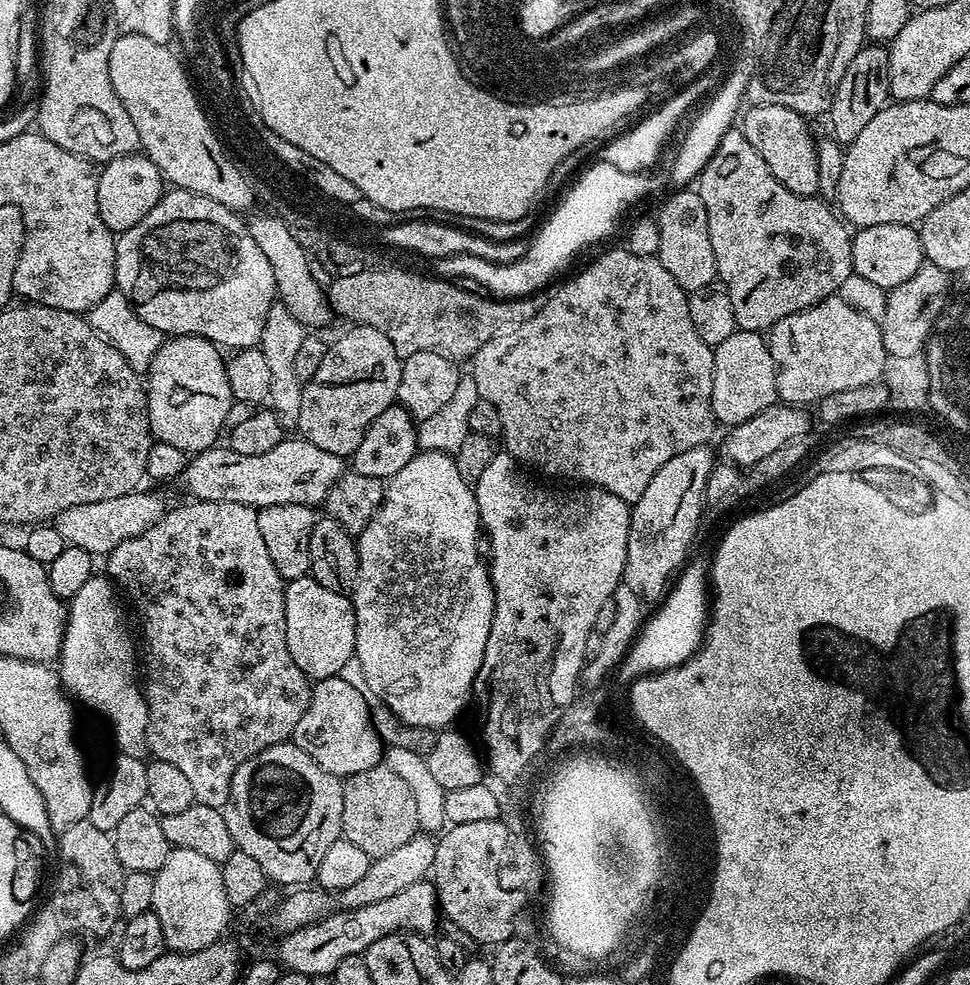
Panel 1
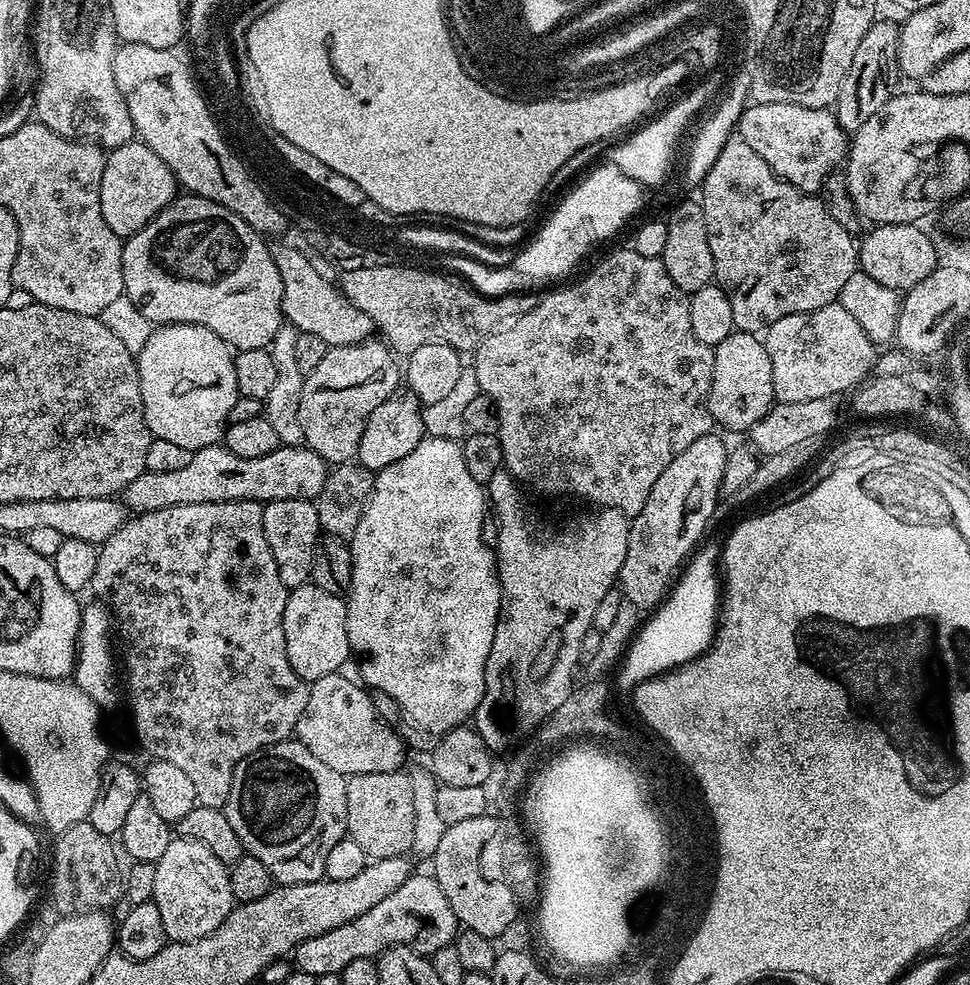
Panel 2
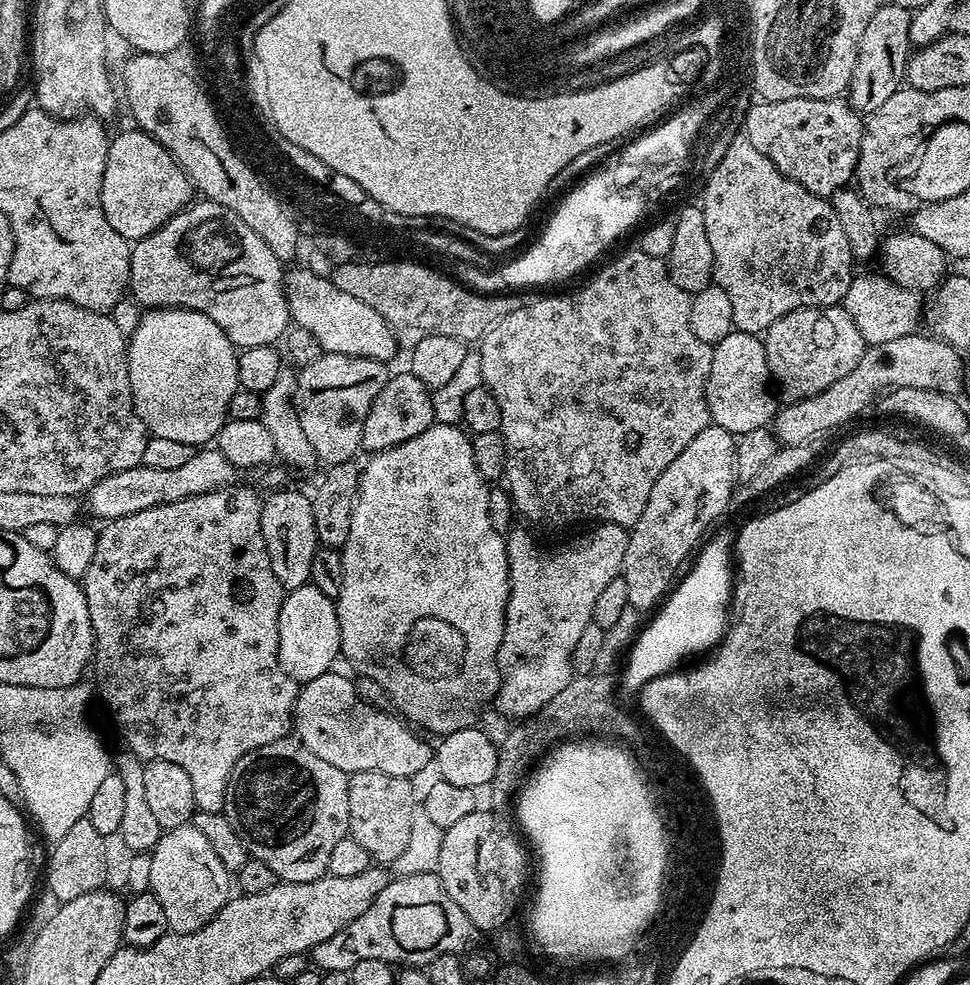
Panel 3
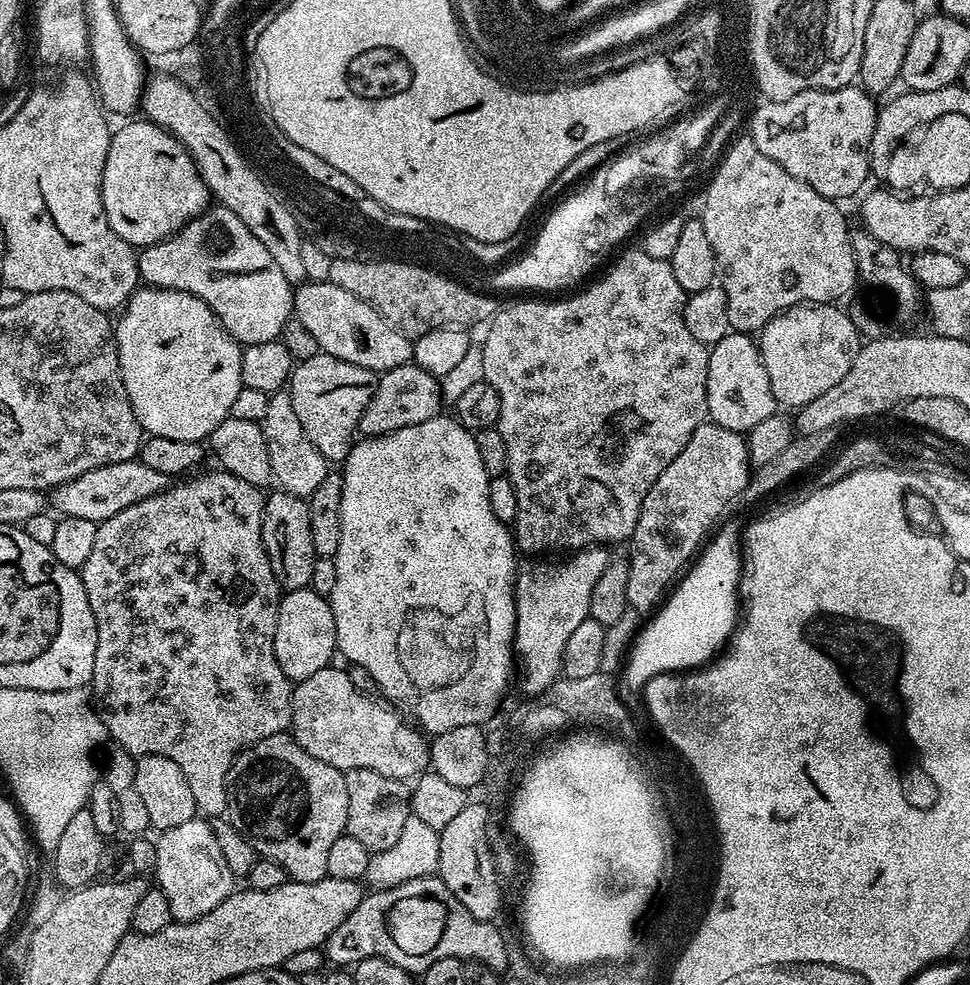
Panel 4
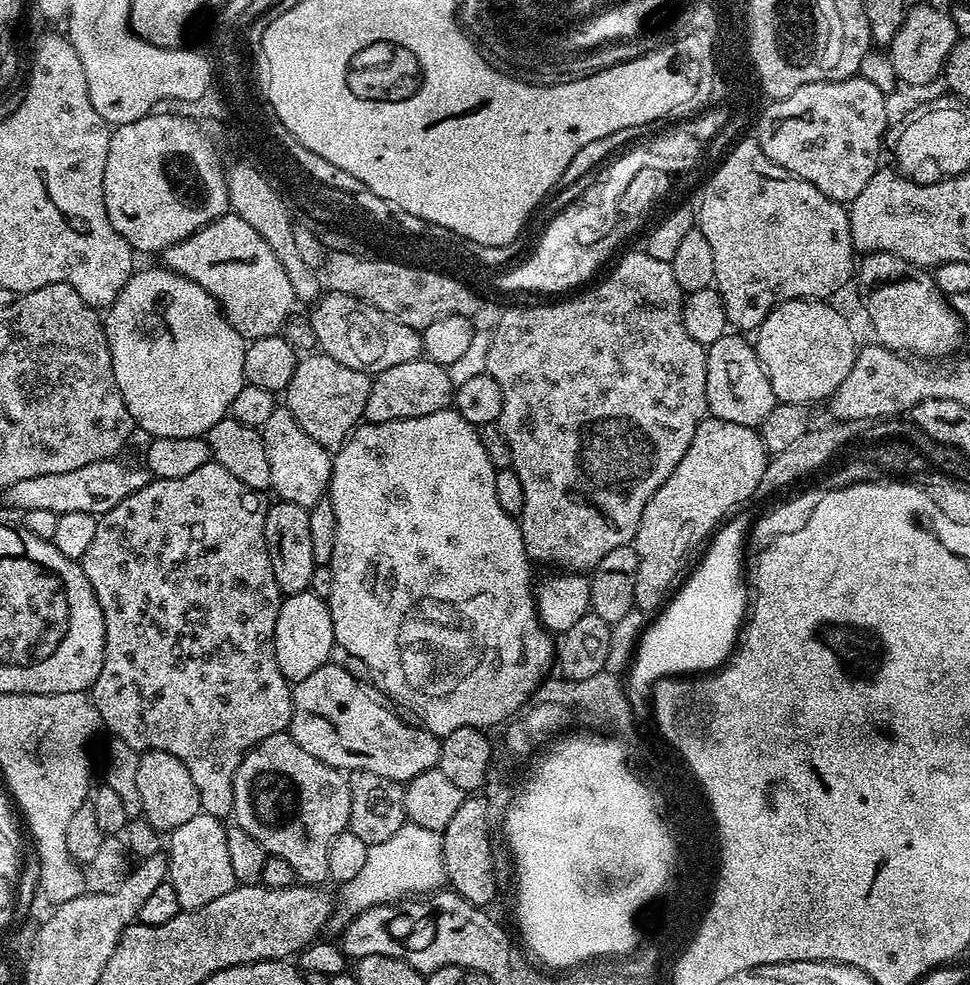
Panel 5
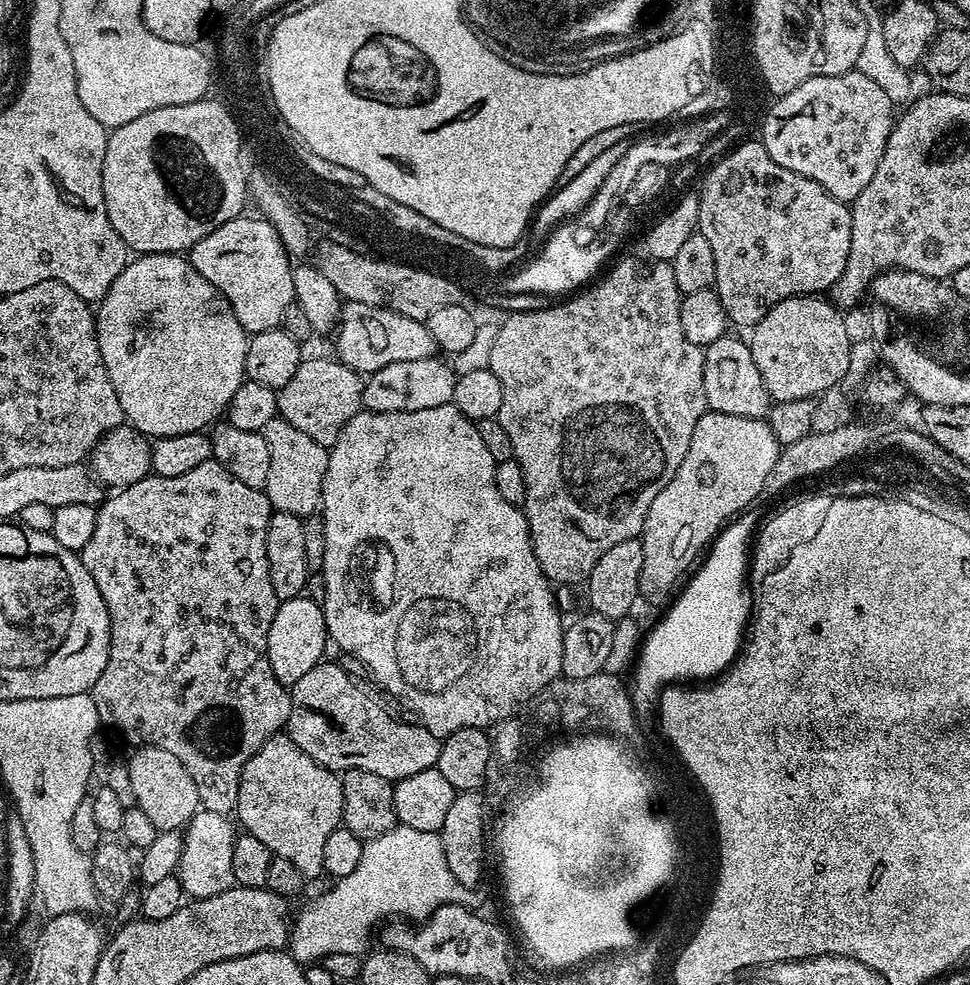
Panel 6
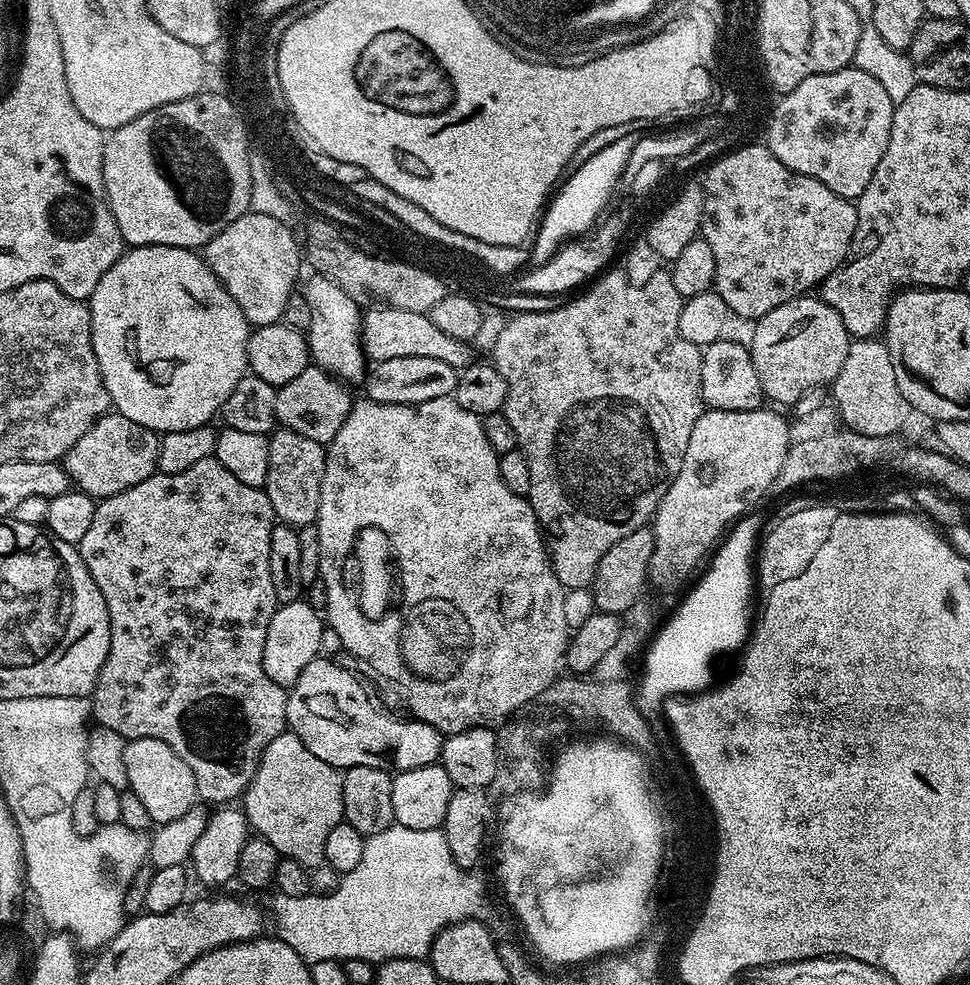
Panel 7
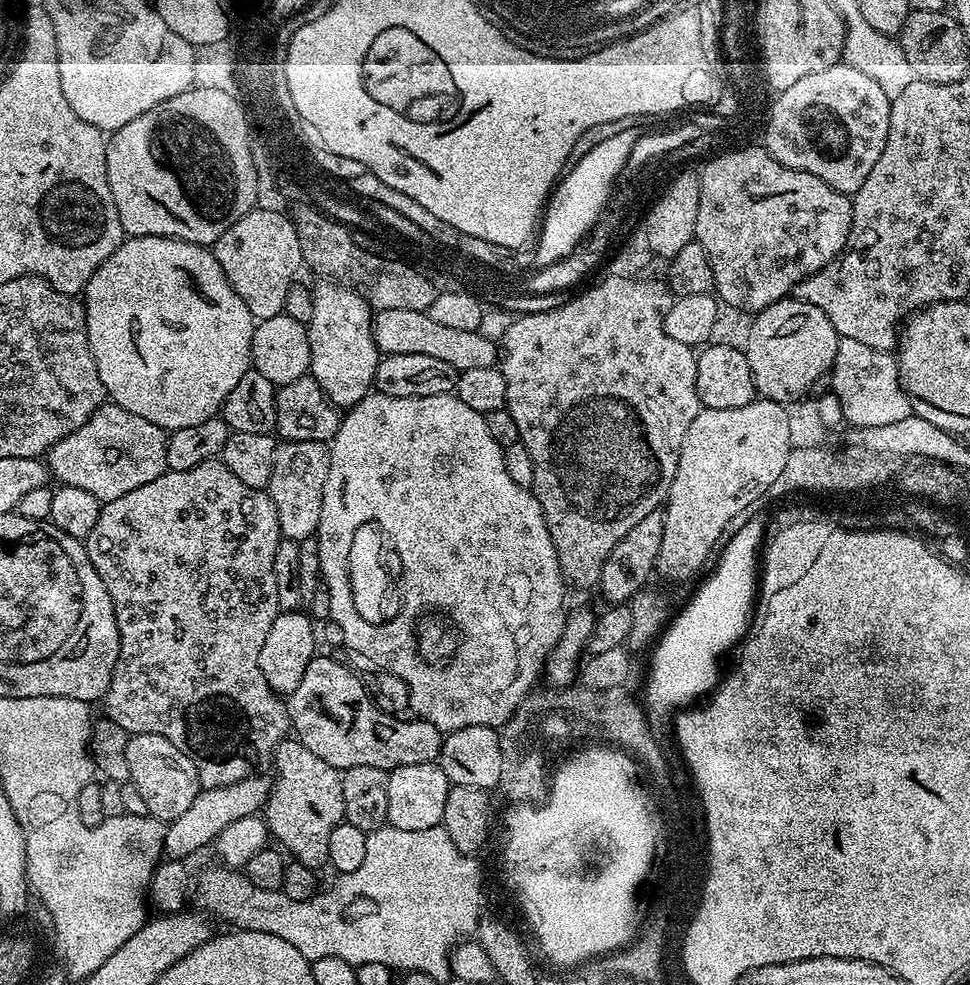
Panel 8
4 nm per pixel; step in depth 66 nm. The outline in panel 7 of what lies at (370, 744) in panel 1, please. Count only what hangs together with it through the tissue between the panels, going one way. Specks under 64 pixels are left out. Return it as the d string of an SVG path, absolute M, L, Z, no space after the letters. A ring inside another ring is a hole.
M317 658L298 674L298 682L294 682L288 692L286 702L287 727L310 750L310 754L318 754L322 762L341 770L354 766L374 766L396 772L414 770L418 766L426 766L439 761L440 751L445 737L434 726L415 718L399 720L388 712L383 712L374 701L368 697L368 692L356 681L356 672L336 666L332 658Z

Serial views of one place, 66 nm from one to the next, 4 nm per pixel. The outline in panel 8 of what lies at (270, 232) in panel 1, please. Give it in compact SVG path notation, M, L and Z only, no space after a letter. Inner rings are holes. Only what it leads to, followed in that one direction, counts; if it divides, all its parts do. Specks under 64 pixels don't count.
M379 310L375 313L372 333L381 353L390 354L427 354L442 362L450 362L457 373L475 370L478 366L497 367L498 344L482 333L470 330L453 330L434 322L427 312L418 310Z

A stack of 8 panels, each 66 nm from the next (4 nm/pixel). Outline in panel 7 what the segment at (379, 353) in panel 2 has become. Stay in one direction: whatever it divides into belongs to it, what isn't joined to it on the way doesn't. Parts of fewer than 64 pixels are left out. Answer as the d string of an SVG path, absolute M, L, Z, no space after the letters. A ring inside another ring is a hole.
M310 366L302 370L298 378L293 378L276 389L276 423L279 427L294 430L294 434L302 434L302 438L314 438L314 442L327 446L332 443L334 434L342 430L342 422L346 422L352 409L354 396L347 390L349 391L341 381L329 376L325 368Z

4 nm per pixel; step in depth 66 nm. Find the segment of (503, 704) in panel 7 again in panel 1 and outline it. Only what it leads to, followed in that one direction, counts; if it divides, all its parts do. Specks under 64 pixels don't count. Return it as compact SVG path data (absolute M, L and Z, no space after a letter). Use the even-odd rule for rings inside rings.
M417 451L414 458L410 458L410 462L406 462L406 466L402 466L402 470L398 470L398 474L394 474L388 479L384 485L384 501L380 503L380 509L374 514L374 518L366 526L366 530L362 530L359 536L355 537L355 544L357 548L357 578L356 585L350 592L350 599L352 602L352 609L354 610L354 618L356 619L356 654L355 656L362 664L362 673L365 679L364 687L369 693L373 692L375 699L384 703L394 712L394 714L404 723L410 726L420 726L426 728L433 728L435 730L444 730L449 727L448 724L464 707L468 704L468 695L472 692L472 684L477 683L480 667L482 666L482 658L486 654L486 638L490 638L490 622L494 618L494 590L492 589L492 574L489 565L480 557L480 544L476 539L482 536L482 525L480 522L480 515L478 514L478 502L476 501L476 494L473 485L466 482L466 478L462 478L462 474L458 474L458 466L455 459L446 452L432 452L432 451Z

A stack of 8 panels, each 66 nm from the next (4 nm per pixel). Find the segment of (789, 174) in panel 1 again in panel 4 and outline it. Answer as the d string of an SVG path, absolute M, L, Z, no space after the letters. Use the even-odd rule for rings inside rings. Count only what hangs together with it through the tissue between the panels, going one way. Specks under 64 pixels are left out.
M863 87L806 90L785 105L763 108L750 119L752 141L786 174L794 174L827 200L844 202L870 180L870 157L878 104Z

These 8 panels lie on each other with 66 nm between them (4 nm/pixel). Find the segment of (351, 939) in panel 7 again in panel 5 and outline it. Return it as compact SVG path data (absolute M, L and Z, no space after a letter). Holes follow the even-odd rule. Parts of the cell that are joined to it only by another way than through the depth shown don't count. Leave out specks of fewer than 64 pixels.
M405 822L394 838L386 838L386 842L369 847L362 871L339 889L339 907L341 904L346 911L352 912L348 914L359 914L379 904L431 894L445 883L443 858L441 833L422 830L422 826Z

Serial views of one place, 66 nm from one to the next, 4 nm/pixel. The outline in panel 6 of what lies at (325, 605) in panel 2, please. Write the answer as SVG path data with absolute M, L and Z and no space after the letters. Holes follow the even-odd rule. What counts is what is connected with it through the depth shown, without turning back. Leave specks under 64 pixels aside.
M304 594L282 600L274 614L274 622L270 622L268 635L268 657L270 670L274 670L274 678L278 678L278 682L286 686L296 684L298 678L314 670L314 666L324 660L327 637L326 618L321 605L309 600Z

